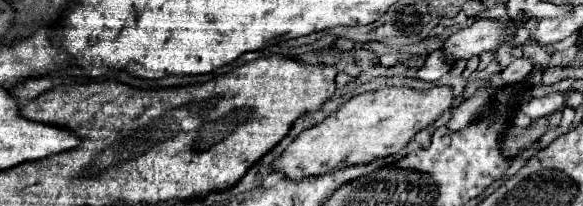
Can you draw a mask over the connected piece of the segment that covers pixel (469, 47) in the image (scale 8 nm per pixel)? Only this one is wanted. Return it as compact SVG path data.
M475 20L469 28L457 30L451 34L441 50L447 64L457 64L459 60L469 60L471 56L479 56L487 50L493 50L499 42L513 36L511 22L497 22L497 20Z

